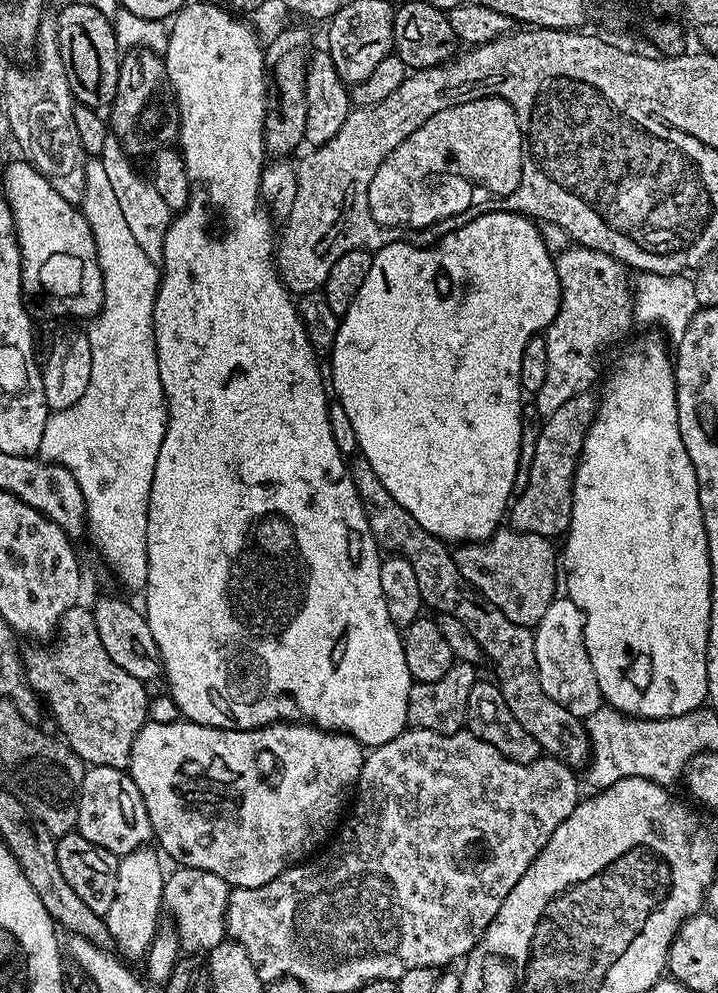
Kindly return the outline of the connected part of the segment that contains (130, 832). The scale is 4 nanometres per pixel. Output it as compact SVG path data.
M101 764L89 767L88 773L81 775L80 797L75 797L76 810L75 831L82 838L94 842L94 846L102 846L113 852L117 858L125 856L145 842L153 839L152 823L146 810L146 802L134 786L131 775L127 771Z

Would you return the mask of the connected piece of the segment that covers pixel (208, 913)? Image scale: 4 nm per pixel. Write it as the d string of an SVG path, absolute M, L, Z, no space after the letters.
M176 866L167 873L164 881L163 911L172 915L176 937L181 949L188 954L208 954L225 943L226 915L230 885L210 874L210 870Z

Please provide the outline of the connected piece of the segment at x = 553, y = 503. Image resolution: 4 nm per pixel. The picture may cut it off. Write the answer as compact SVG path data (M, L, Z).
M591 391L574 394L572 398L567 398L558 410L554 410L540 426L538 434L538 446L534 446L534 458L527 461L528 481L519 489L518 495L511 501L510 511L506 520L515 531L529 532L549 538L563 537L567 533L572 521L572 480L576 476L576 465L580 462L580 452L584 449L584 439L590 430L592 420L596 416L598 407L597 397L591 396Z

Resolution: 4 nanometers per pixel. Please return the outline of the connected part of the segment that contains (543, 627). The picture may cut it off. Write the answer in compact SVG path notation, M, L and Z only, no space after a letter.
M567 598L553 600L540 623L535 625L536 669L542 682L542 690L558 706L570 710L570 714L585 718L594 714L602 705L598 678L594 678L594 666L590 666L590 654L584 645L584 611Z

